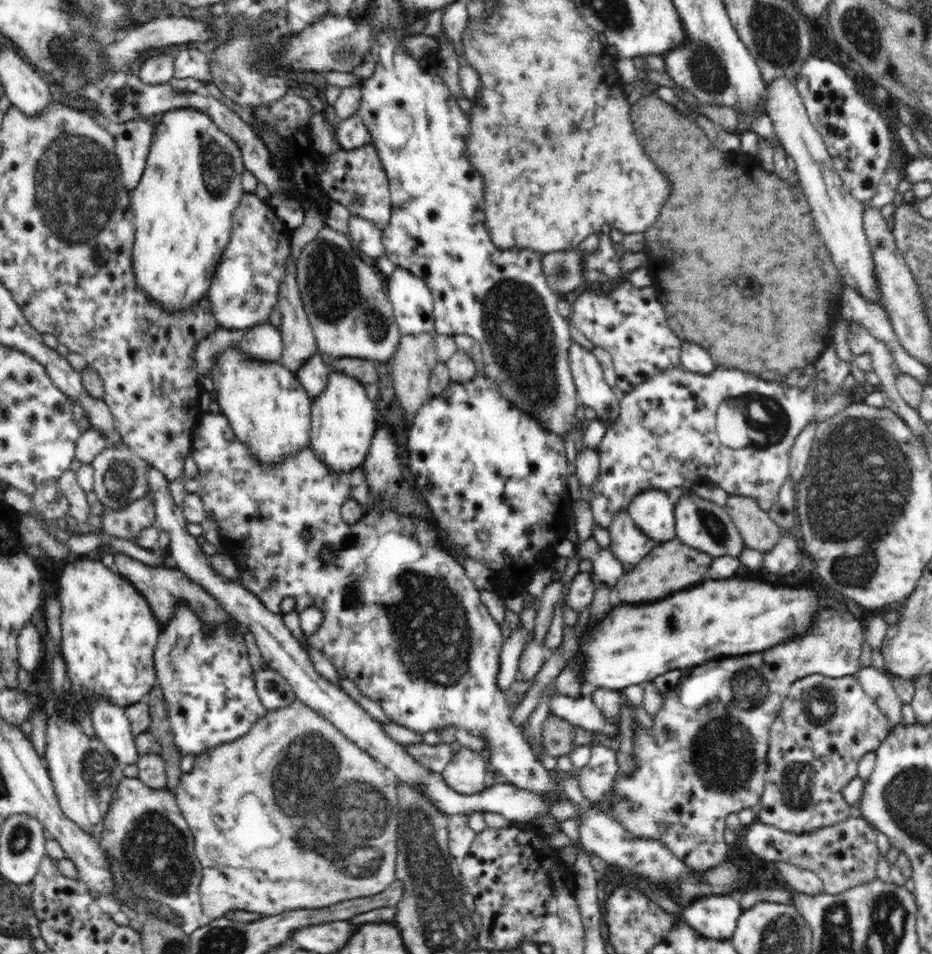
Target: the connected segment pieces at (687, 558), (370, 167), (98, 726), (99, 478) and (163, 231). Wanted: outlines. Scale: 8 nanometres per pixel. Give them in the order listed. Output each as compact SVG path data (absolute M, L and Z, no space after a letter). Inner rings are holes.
M678 538L659 543L632 570L625 572L615 584L619 604L646 604L668 598L678 590L684 590L707 578L712 557L701 550L690 548Z
M366 144L354 150L340 148L317 166L317 182L328 200L348 208L352 219L365 218L382 232L388 227L392 214L389 180L374 145Z
M92 698L86 701L90 707L92 725L96 736L112 753L119 765L137 765L139 762L138 748L131 725L123 707L108 703L105 698Z
M125 443L122 446L110 446L96 455L94 461L93 490L97 499L104 507L112 510L124 510L132 502L144 497L147 494L148 481L147 470L150 468L143 458L140 458Z
M179 107L178 109L164 112L155 126L154 134L150 144L150 152L146 158L146 166L138 186L134 188L129 194L131 200L131 208L133 212L133 224L136 228L134 250L133 250L133 264L135 277L138 285L146 291L146 295L150 295L150 299L154 299L160 307L169 312L186 311L191 307L196 307L201 299L208 296L211 288L212 278L218 267L219 261L223 258L222 254L228 247L232 234L232 217L234 211L237 209L241 196L245 193L241 183L241 176L245 170L245 164L236 142L227 134L220 130L208 114L204 114L200 110L194 110L190 107Z

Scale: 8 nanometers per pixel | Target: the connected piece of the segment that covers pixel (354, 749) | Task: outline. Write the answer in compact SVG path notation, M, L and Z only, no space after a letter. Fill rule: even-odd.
M296 700L289 706L269 711L239 740L218 746L204 755L198 755L194 762L194 769L190 773L182 774L180 786L174 790L174 793L176 802L195 839L194 853L202 863L202 880L200 880L198 892L204 914L211 919L220 918L229 910L245 910L261 915L276 916L288 910L326 908L344 900L374 896L386 890L396 880L397 828L398 818L402 816L402 809L398 806L396 782L384 766L302 701ZM312 826L328 826L330 834L312 834L314 830Z

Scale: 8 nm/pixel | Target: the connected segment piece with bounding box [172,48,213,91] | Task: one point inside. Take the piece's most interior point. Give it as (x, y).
(190, 63)

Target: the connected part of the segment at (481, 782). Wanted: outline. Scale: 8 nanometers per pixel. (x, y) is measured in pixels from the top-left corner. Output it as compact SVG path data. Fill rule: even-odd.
M462 746L441 774L446 785L458 794L478 794L485 788L486 765L478 749Z

